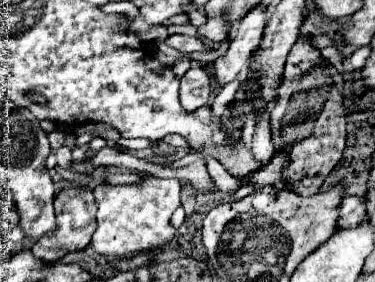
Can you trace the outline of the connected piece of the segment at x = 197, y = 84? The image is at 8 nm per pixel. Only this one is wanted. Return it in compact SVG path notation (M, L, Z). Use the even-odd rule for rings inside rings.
M193 66L180 80L179 100L185 110L207 106L211 94L211 78L199 66Z

